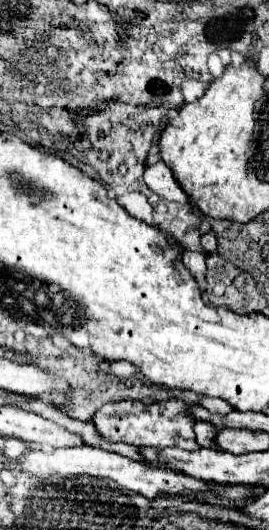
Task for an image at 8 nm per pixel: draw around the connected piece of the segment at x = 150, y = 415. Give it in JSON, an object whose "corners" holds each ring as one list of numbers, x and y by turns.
{"corners":[[169,399,153,405,145,405,141,401,119,401,119,403,107,403,103,405,95,415,93,423,97,431,107,441,123,441,129,445,139,447,181,447,187,451,199,449,193,433,193,417,187,415,187,405,179,399]]}

